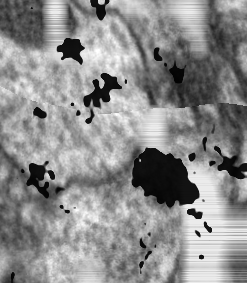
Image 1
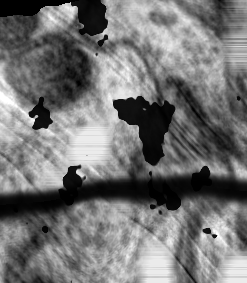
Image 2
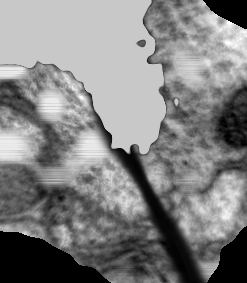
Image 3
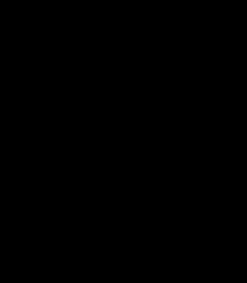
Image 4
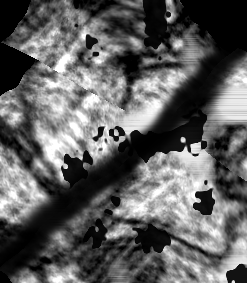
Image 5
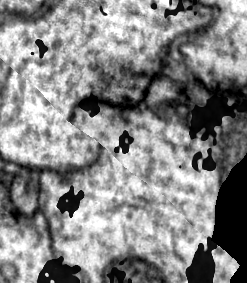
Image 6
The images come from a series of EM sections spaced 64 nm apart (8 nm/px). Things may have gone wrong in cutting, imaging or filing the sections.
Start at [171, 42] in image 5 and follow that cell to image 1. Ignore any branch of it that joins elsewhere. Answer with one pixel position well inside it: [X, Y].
[3, 172]

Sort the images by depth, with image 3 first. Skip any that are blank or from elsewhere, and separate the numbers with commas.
3, 6, 2, 1, 5

